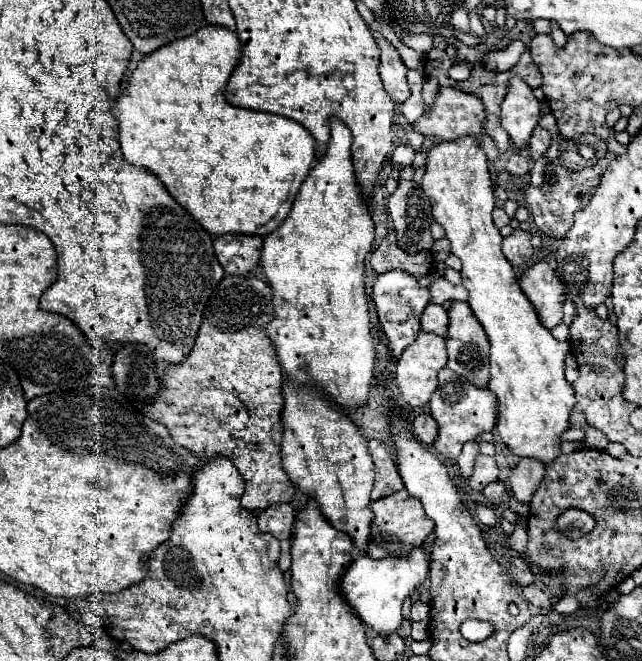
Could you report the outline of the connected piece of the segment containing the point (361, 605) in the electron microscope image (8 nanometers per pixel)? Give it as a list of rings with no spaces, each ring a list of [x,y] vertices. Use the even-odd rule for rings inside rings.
[[[420,547],[410,553],[410,557],[388,557],[372,559],[368,555],[354,555],[352,563],[346,567],[338,581],[340,595],[346,599],[352,613],[376,633],[392,633],[402,623],[402,603],[408,595],[420,587],[430,571],[430,553]]]

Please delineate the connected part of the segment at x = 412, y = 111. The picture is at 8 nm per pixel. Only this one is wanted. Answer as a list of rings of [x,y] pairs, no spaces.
[[[407,72],[408,85],[410,85],[410,97],[402,105],[404,117],[414,123],[424,113],[424,101],[422,101],[422,85],[424,79],[420,79],[417,72]]]

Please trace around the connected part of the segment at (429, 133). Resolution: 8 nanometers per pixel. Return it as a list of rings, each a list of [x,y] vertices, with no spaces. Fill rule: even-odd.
[[[440,87],[432,107],[412,127],[416,133],[420,133],[424,137],[438,137],[440,141],[454,141],[458,137],[472,135],[472,137],[480,139],[488,161],[493,162],[498,159],[498,149],[496,149],[494,141],[488,135],[484,135],[484,129],[482,129],[484,121],[486,121],[484,119],[484,105],[478,97],[472,97],[472,95],[468,95],[460,89],[454,89],[454,87]]]

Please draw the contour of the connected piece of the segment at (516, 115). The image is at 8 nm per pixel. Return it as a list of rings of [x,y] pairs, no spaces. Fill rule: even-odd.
[[[512,77],[506,87],[506,97],[502,101],[502,127],[510,135],[510,141],[524,149],[532,135],[532,129],[538,125],[540,103],[532,93],[532,87],[520,79]]]

